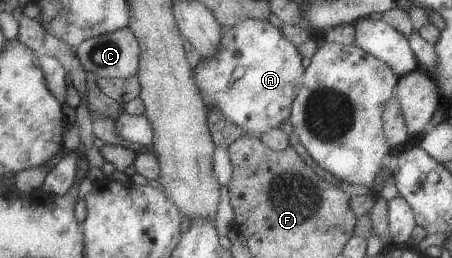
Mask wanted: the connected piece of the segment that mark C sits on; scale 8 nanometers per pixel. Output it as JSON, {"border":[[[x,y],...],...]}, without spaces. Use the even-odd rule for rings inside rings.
{"border":[[[130,26],[87,39],[76,49],[85,69],[99,77],[129,78],[139,72],[141,43]]]}

